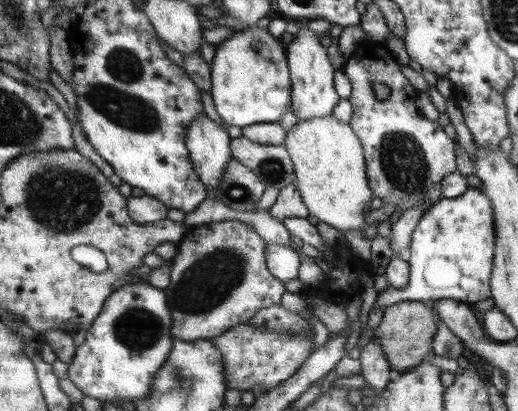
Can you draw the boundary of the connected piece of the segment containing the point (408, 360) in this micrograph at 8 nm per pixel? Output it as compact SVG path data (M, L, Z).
M403 301L385 307L379 326L373 329L372 343L377 343L391 367L397 375L405 374L420 365L425 355L432 354L433 336L437 331L437 317L426 303Z

